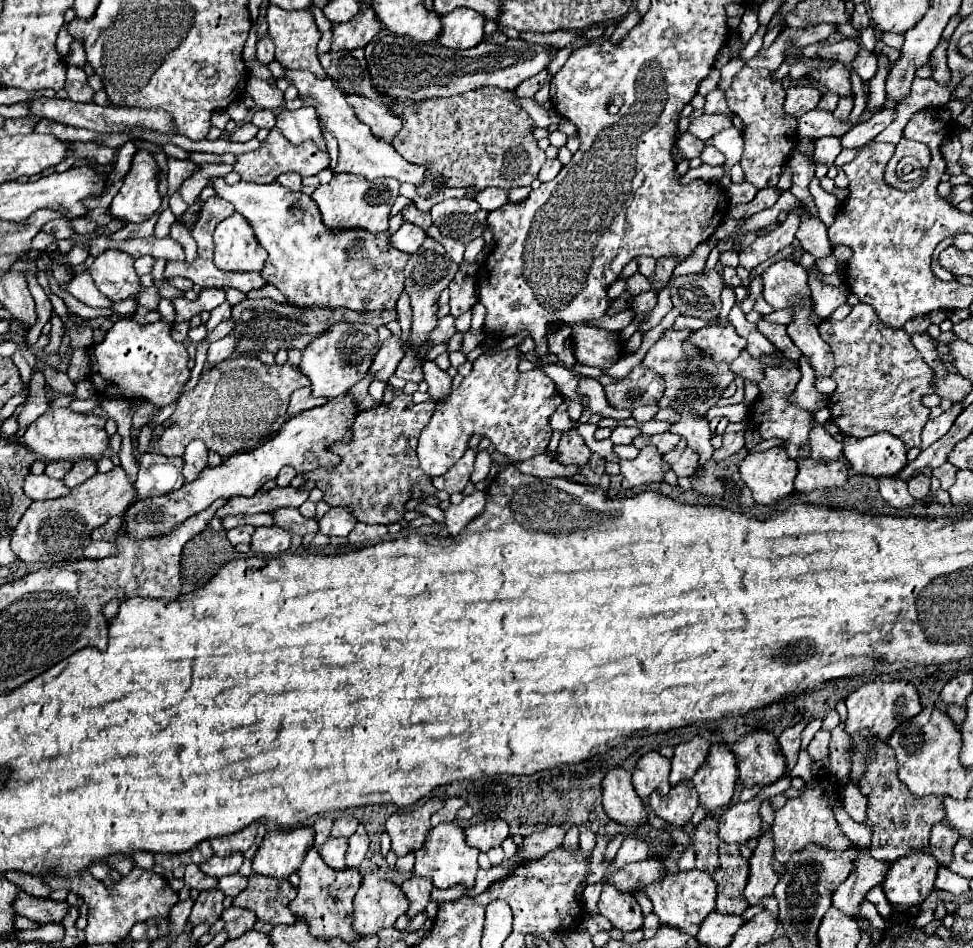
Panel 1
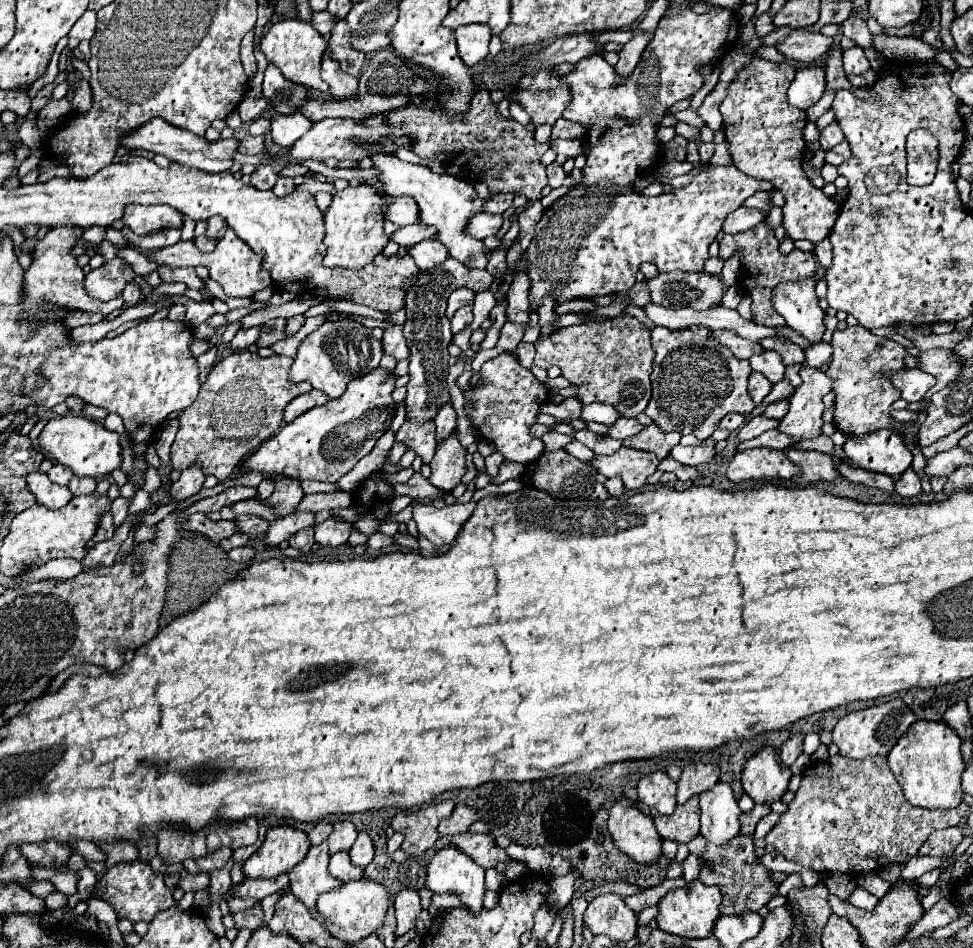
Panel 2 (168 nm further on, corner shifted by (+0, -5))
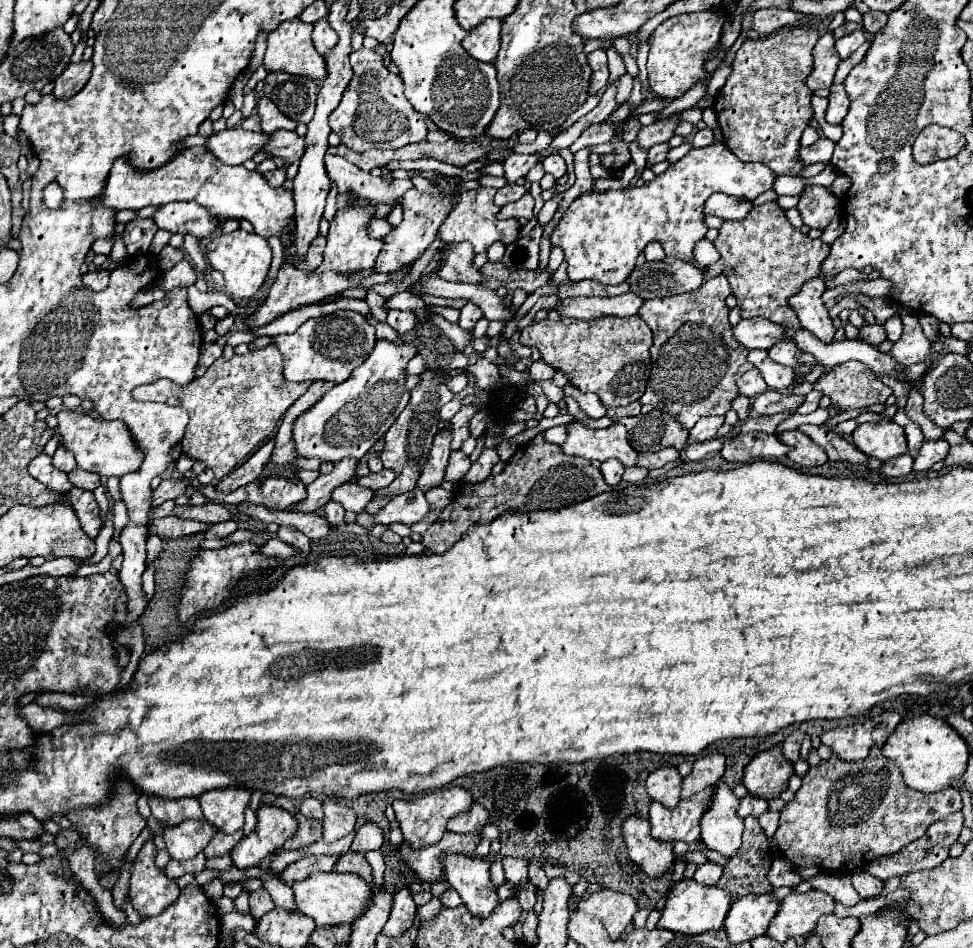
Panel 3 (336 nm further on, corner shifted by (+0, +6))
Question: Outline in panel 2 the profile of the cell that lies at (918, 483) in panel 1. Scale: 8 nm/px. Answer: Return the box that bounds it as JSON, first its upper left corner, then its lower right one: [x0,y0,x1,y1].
[896,468,922,496]

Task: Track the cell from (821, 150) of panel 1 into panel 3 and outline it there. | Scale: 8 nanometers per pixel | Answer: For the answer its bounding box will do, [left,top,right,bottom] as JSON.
[826,85,848,125]

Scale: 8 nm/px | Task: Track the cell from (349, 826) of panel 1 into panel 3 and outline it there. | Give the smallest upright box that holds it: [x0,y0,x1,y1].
[322,801,356,843]

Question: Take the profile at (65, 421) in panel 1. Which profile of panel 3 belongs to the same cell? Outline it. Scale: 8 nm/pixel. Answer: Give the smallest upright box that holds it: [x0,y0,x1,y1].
[56,411,142,477]

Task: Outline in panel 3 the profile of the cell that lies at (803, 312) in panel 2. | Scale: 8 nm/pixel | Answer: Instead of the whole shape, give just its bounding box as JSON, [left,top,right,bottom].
[788,277,836,343]

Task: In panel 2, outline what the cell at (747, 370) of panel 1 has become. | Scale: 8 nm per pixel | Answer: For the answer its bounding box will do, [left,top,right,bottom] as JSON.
[748,372,772,404]

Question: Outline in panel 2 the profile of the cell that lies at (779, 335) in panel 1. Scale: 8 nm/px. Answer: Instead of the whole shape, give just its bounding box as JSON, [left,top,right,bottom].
[760,340,804,366]

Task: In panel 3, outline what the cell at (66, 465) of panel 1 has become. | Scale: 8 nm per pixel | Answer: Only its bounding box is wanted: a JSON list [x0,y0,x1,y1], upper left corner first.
[52,445,76,473]

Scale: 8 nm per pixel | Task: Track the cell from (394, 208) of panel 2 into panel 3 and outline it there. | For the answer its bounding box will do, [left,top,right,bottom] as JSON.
[324,155,412,205]

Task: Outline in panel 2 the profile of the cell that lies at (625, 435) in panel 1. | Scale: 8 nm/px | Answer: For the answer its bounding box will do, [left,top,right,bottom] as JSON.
[610,418,644,440]

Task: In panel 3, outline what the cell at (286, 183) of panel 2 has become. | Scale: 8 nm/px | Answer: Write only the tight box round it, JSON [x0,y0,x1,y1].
[264,167,286,187]

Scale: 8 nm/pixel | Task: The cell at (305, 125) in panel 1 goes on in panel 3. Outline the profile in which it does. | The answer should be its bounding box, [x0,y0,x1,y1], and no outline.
[258,97,298,133]

